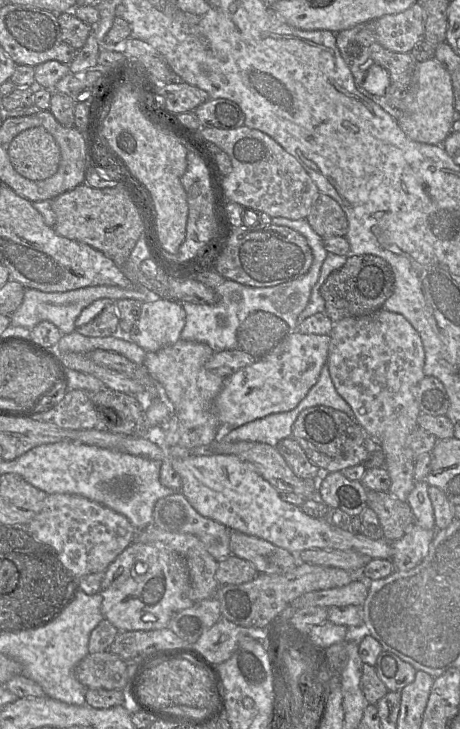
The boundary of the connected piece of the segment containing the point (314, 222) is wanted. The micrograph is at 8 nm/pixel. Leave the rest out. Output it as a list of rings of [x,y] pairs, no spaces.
[[[320,193],[312,204],[306,221],[322,238],[345,237],[348,231],[348,220],[343,209],[324,193]]]

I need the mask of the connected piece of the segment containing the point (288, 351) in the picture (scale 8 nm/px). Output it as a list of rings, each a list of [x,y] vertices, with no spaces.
[[[296,330],[264,357],[226,378],[215,400],[220,424],[236,428],[270,414],[294,409],[317,383],[327,363],[330,341],[330,335],[302,334]]]

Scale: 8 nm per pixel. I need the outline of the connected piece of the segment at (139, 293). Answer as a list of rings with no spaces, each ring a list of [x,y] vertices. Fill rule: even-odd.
[[[89,286],[66,292],[42,292],[32,288],[26,288],[21,305],[13,312],[10,317],[10,323],[14,327],[22,327],[30,331],[35,325],[42,321],[49,321],[54,324],[61,333],[69,334],[75,331],[75,321],[80,313],[91,303],[98,299],[107,298],[114,301],[121,299],[134,299],[139,302],[150,302],[160,297],[151,293],[145,288],[123,289],[117,286]]]

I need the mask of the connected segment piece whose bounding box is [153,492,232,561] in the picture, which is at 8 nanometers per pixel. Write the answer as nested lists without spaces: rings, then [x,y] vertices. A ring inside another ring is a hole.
[[[174,492],[156,502],[153,509],[153,524],[166,531],[197,536],[217,561],[232,555],[231,530],[200,515],[181,492]]]

